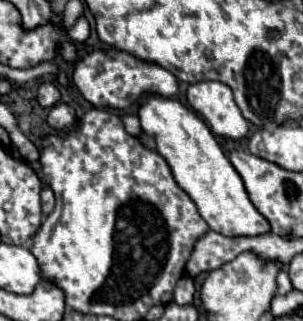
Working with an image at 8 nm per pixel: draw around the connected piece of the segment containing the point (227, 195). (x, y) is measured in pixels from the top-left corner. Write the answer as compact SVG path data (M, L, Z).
M144 94L140 98L138 118L142 130L156 140L156 150L170 164L178 186L192 198L200 216L214 232L224 232L224 236L258 236L270 232L268 220L250 202L240 174L234 170L214 134L196 112L188 110L178 100Z

